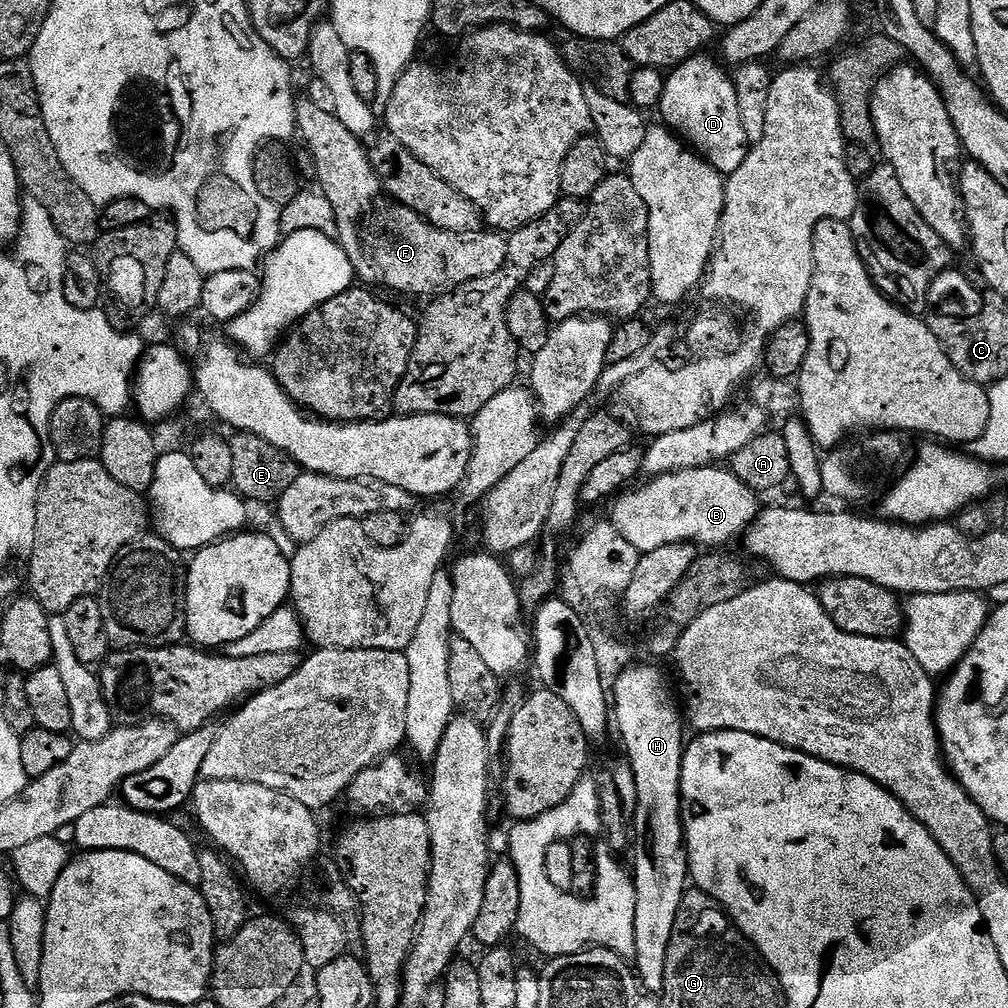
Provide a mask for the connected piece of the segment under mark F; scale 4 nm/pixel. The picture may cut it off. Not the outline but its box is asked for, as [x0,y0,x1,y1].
[366,202,508,296]

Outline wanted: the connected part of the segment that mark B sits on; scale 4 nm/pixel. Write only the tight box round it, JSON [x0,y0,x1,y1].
[610,466,758,554]

